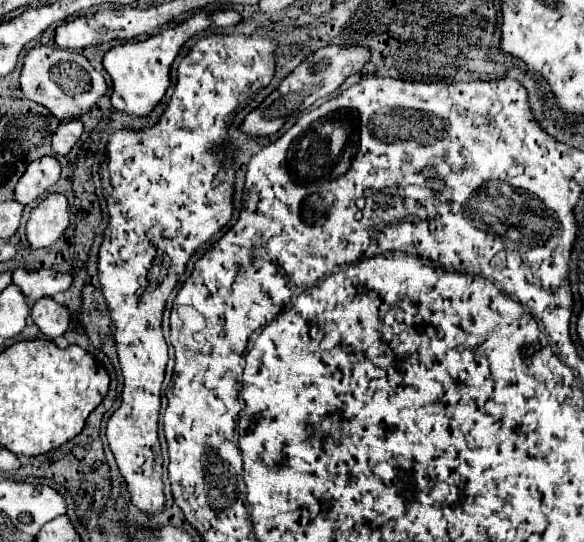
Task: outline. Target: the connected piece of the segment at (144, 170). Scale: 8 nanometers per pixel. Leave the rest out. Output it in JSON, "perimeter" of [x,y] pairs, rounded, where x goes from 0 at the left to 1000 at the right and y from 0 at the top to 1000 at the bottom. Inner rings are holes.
{"perimeter":[[[361,65],[341,72],[327,94],[307,116],[300,172],[276,212],[276,223],[245,242],[197,242],[183,268],[183,293],[173,304],[176,360],[187,386],[187,419],[176,434],[170,459],[170,518],[180,555],[197,592],[197,629],[207,685],[214,696],[207,751],[190,766],[183,780],[183,814],[197,839],[207,876],[217,887],[224,924],[248,950],[262,954],[283,939],[279,910],[279,843],[269,810],[272,755],[276,755],[276,707],[286,673],[286,629],[276,611],[276,585],[283,555],[307,511],[317,500],[320,478],[330,463],[372,430],[399,393],[396,356],[402,330],[402,301],[389,301],[365,282],[365,275],[385,264],[389,234],[402,208],[416,201],[450,161],[461,157],[471,127],[467,113],[471,83],[450,68],[423,65]],[[389,304],[389,338],[365,338],[378,312]]]}

